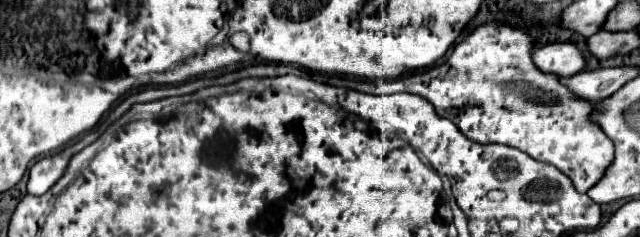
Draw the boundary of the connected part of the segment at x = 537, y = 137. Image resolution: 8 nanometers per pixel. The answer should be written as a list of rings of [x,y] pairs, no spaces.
[[[488,21],[478,25],[472,33],[468,33],[454,49],[450,59],[446,59],[442,65],[430,67],[422,73],[412,73],[400,79],[384,81],[384,79],[350,79],[340,75],[326,75],[326,73],[312,73],[306,69],[300,69],[296,65],[276,65],[276,63],[260,63],[260,65],[248,65],[230,73],[222,73],[216,77],[200,77],[194,81],[186,81],[182,85],[158,86],[154,89],[144,89],[138,93],[128,95],[124,101],[120,101],[106,117],[102,125],[98,125],[94,131],[84,135],[78,143],[68,145],[60,153],[42,157],[36,161],[28,173],[28,193],[30,195],[42,195],[46,193],[64,173],[68,161],[72,155],[82,151],[86,145],[90,145],[98,135],[118,117],[122,117],[134,103],[164,99],[172,95],[186,95],[194,93],[202,87],[210,85],[228,85],[246,77],[276,77],[276,75],[298,75],[304,79],[314,79],[320,83],[336,85],[336,87],[348,87],[358,89],[366,93],[416,93],[424,99],[428,99],[434,109],[450,117],[454,125],[472,141],[478,143],[504,143],[510,147],[516,147],[530,155],[536,161],[550,163],[558,167],[564,175],[568,175],[574,183],[574,187],[580,193],[586,193],[600,177],[604,177],[608,165],[614,161],[614,143],[606,137],[606,133],[596,125],[590,115],[596,107],[596,103],[590,103],[582,97],[574,97],[574,93],[560,83],[558,75],[542,73],[534,61],[532,53],[536,49],[534,37],[524,33],[522,29],[516,29],[502,21]]]

